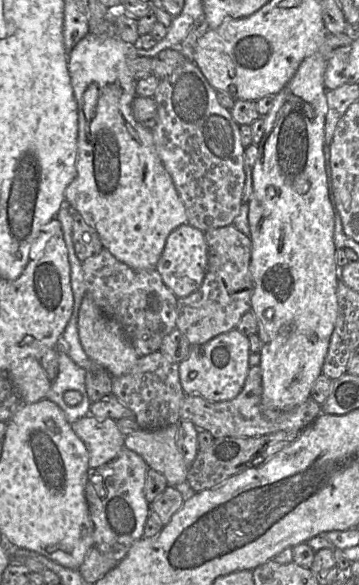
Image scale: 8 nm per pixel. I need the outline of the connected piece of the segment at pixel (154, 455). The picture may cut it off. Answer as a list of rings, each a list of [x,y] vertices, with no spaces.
[[[172,424],[160,429],[147,430],[140,428],[138,431],[125,437],[124,446],[140,455],[149,468],[165,476],[167,483],[175,487],[187,481],[190,466],[186,464],[177,446],[178,424]]]

